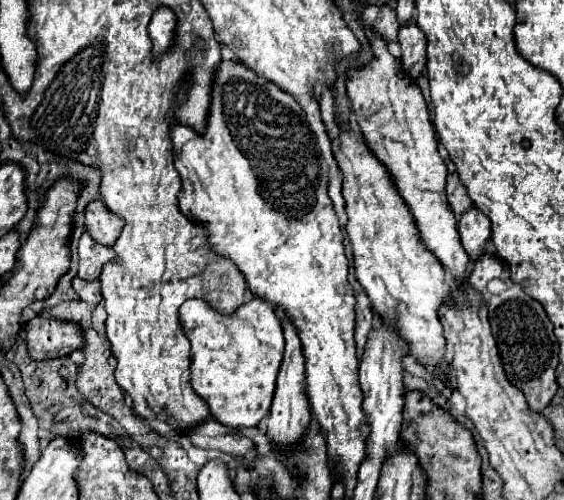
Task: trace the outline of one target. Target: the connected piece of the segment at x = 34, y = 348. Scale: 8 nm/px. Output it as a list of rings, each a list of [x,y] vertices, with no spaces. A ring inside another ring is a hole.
[[[36,315],[24,327],[24,339],[28,343],[28,355],[32,359],[52,359],[70,355],[74,349],[82,349],[84,341],[74,323],[58,321],[54,317]]]

